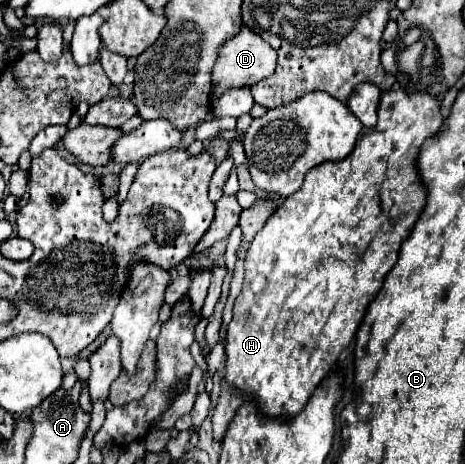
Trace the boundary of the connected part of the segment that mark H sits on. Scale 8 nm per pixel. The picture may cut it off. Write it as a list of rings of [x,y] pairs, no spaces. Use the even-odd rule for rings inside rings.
[[[389,89],[381,93],[379,99],[379,107],[377,107],[377,125],[371,129],[361,129],[355,149],[351,151],[351,155],[347,155],[343,161],[327,161],[321,163],[319,167],[311,169],[305,175],[303,187],[293,193],[291,197],[283,199],[279,209],[267,219],[267,223],[263,225],[263,229],[257,231],[255,239],[251,241],[247,255],[245,255],[245,281],[243,281],[243,289],[235,301],[233,307],[233,319],[227,327],[227,345],[225,345],[225,375],[227,381],[231,381],[237,389],[243,391],[243,395],[249,399],[255,399],[259,411],[263,415],[269,417],[293,417],[297,415],[305,403],[309,401],[311,393],[315,391],[315,387],[329,375],[331,367],[335,365],[335,359],[339,359],[339,353],[343,351],[343,347],[347,347],[359,327],[359,323],[363,321],[363,315],[371,303],[371,299],[375,299],[375,295],[379,293],[387,273],[393,269],[393,265],[397,263],[399,257],[399,247],[401,243],[409,237],[415,221],[419,219],[423,207],[425,207],[425,187],[421,183],[421,177],[417,173],[417,155],[419,149],[423,145],[423,141],[431,135],[435,135],[439,131],[439,127],[443,125],[443,117],[441,117],[441,109],[439,109],[439,101],[433,95],[423,95],[423,93],[407,93],[403,89]]]

